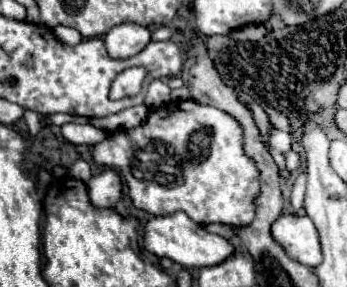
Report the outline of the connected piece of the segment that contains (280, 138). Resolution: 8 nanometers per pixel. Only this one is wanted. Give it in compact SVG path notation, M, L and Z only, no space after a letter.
M271 130L271 138L269 138L269 150L271 150L271 156L275 158L277 166L279 166L279 172L281 176L289 176L289 170L285 168L285 154L291 150L291 144L293 144L293 136L291 134L285 134L285 132L279 132L279 130Z

